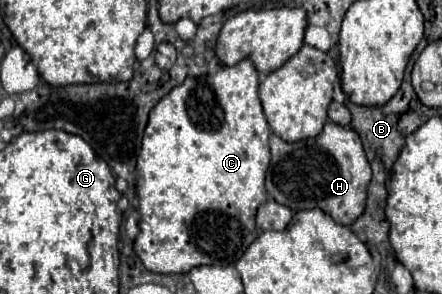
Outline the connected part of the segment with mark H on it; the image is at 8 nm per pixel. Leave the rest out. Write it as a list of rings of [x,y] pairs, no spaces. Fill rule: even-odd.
[[[327,120],[323,132],[315,138],[285,142],[271,134],[269,146],[271,164],[267,170],[265,186],[279,204],[287,204],[293,212],[321,208],[343,226],[349,226],[357,216],[361,216],[365,208],[367,184],[371,180],[371,168],[355,130]]]

